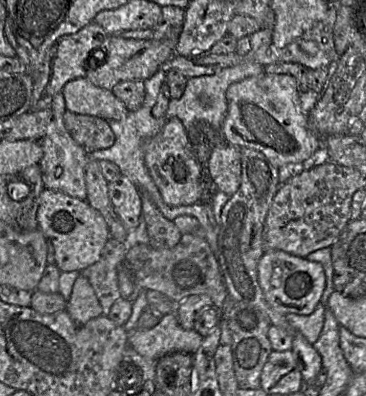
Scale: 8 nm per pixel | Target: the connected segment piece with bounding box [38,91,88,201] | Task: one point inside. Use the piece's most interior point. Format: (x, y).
(63, 164)

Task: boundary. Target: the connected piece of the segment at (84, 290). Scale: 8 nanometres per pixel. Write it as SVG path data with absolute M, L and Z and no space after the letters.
M79 276L76 279L65 311L79 325L103 315L95 291L85 277Z

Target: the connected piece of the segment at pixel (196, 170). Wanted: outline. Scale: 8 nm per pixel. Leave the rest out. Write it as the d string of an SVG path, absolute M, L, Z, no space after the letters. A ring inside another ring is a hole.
M179 118L169 119L155 136L146 141L144 160L148 172L166 204L184 206L201 201L203 194L202 168L194 153L190 137Z

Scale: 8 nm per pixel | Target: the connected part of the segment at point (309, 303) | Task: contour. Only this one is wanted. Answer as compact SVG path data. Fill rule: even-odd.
M266 249L258 263L258 283L268 304L283 315L309 315L320 304L326 275L320 263L280 250Z

